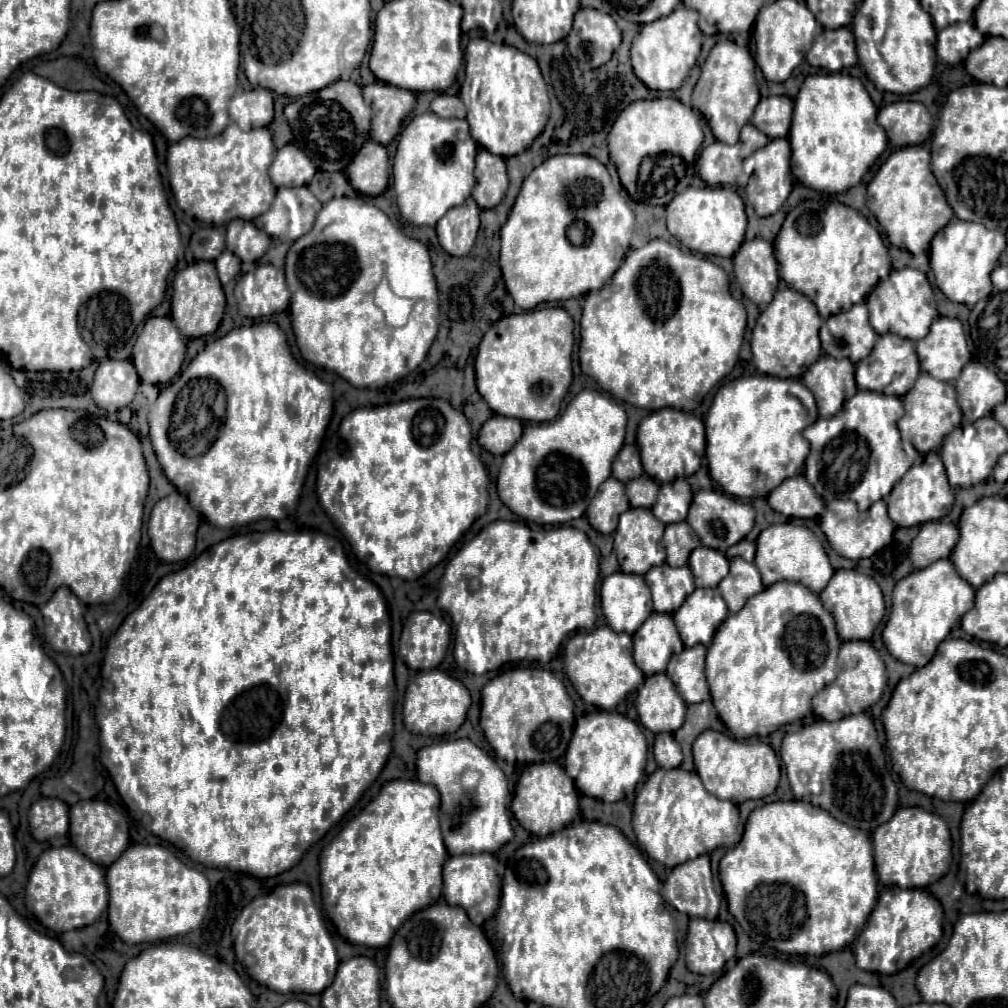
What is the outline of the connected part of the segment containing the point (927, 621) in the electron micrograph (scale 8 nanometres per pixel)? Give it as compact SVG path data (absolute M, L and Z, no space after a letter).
M940 559L896 583L892 593L892 611L882 631L884 645L894 659L914 667L924 667L970 607L974 607L974 587L954 571L950 559Z

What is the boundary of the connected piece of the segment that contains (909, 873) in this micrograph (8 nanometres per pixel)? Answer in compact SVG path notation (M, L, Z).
M902 807L892 815L890 821L872 833L872 843L876 875L884 887L928 887L948 873L952 839L946 821L936 813L928 813L920 807Z

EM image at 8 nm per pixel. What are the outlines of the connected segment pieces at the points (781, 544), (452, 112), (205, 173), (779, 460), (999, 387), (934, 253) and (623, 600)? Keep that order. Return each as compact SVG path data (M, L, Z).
M794 523L770 525L758 535L756 543L758 549L756 549L754 565L762 575L764 587L774 585L778 581L798 581L806 585L810 591L820 593L822 587L826 587L830 577L834 575L834 569L828 561L828 555L824 553L822 543L816 539L816 535L810 529L802 525L794 525Z
M440 93L440 95L436 95L436 97L432 99L430 111L436 113L438 117L442 117L442 119L450 119L450 117L464 119L464 117L466 117L466 107L464 107L464 103L460 101L460 97L456 97L456 95L446 95L446 93Z
M230 123L216 137L184 137L170 143L166 165L178 207L186 215L214 225L224 225L232 219L256 219L270 209L276 195L276 187L268 177L274 153L276 147L266 127L242 131L236 123Z
M752 375L740 377L722 385L708 409L704 419L706 425L706 459L710 477L734 497L764 497L768 495L782 479L796 475L804 467L808 455L808 443L802 437L802 431L818 419L814 395L798 379L778 379L770 375Z
M970 361L956 379L956 395L962 415L968 423L992 413L1006 399L1006 385L1000 377L978 361Z
M952 221L938 231L930 243L930 267L940 291L954 303L972 307L990 295L990 271L998 265L1000 253L1006 249L1006 237L1000 231L982 227L980 223Z
M622 571L604 579L600 589L602 611L614 631L634 633L652 613L652 595L644 577Z

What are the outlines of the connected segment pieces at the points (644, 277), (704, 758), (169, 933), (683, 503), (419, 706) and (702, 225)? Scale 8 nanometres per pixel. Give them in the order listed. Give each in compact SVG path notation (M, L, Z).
M654 239L640 249L630 249L626 253L624 263L610 279L610 283L606 283L606 287L602 287L600 291L592 291L584 297L582 321L580 321L580 339L582 339L580 341L580 367L604 391L608 391L616 399L622 399L630 405L650 409L650 411L656 411L662 407L674 407L680 411L694 411L700 405L700 401L734 369L734 365L738 361L738 351L740 351L740 345L744 339L744 329L746 329L746 309L738 299L734 299L734 295L730 291L730 279L722 271L722 267L714 265L712 261L708 261L704 257L698 257L692 253L686 255L680 251L680 247L676 247L664 239Z
M714 729L702 731L694 745L694 765L706 791L720 799L742 803L748 799L764 799L776 791L780 781L780 763L774 749L762 741L736 741Z
M131 844L106 871L108 921L128 945L168 939L200 927L210 905L210 883L161 845Z
M676 479L674 483L664 483L660 485L658 501L652 507L652 513L664 525L684 521L688 515L690 499L692 499L692 489L684 479Z
M440 669L420 671L406 687L406 697L402 705L404 725L408 731L420 735L450 735L456 733L458 727L464 723L470 703L470 693L458 679L452 679Z
M688 187L666 205L668 231L688 249L702 255L732 257L744 241L744 201L732 187Z

